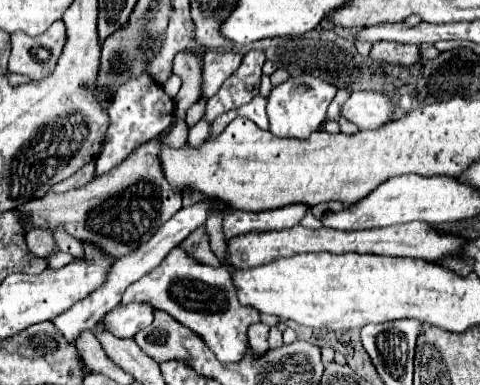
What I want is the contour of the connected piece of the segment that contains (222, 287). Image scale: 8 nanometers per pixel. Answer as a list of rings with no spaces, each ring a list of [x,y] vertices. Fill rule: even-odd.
[[[176,245],[166,259],[140,281],[130,285],[122,297],[122,303],[148,301],[154,307],[172,315],[178,323],[198,333],[200,339],[210,347],[218,361],[238,363],[248,351],[248,327],[260,323],[260,313],[252,307],[238,303],[230,273],[224,267],[210,267],[196,261],[180,245]]]

